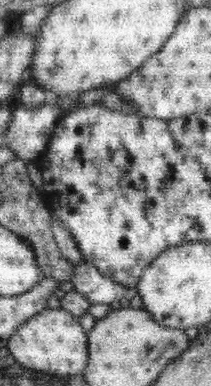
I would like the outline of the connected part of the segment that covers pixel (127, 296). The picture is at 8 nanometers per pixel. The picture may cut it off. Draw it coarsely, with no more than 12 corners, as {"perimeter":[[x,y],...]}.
{"perimeter":[[94,265],[75,266],[70,283],[92,304],[130,300],[136,287]]}

